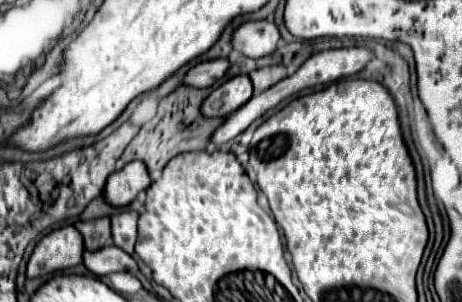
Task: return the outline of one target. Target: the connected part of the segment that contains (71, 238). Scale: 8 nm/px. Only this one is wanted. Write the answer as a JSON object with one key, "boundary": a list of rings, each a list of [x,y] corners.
{"boundary":[[[74,225],[60,227],[36,245],[30,261],[28,261],[28,277],[46,275],[52,271],[68,269],[82,263],[84,239]]]}

